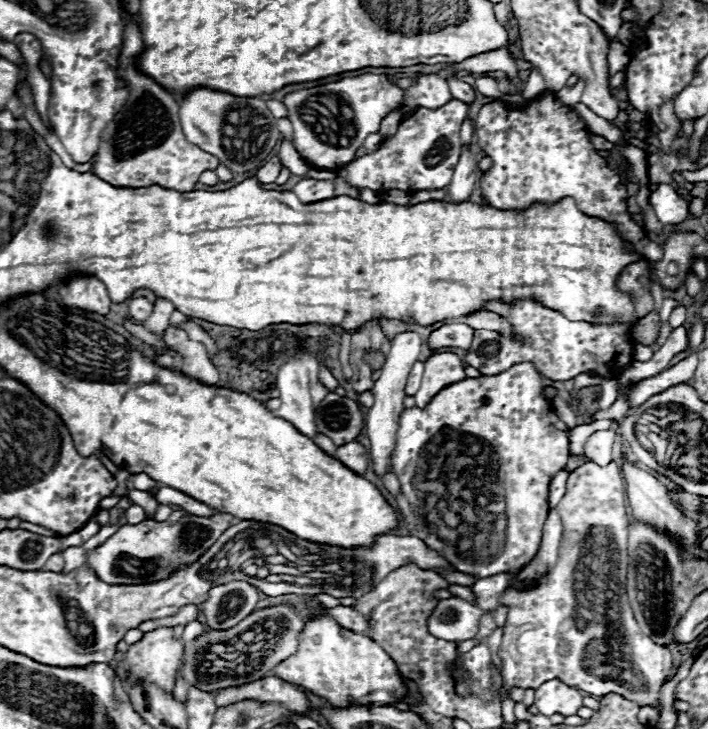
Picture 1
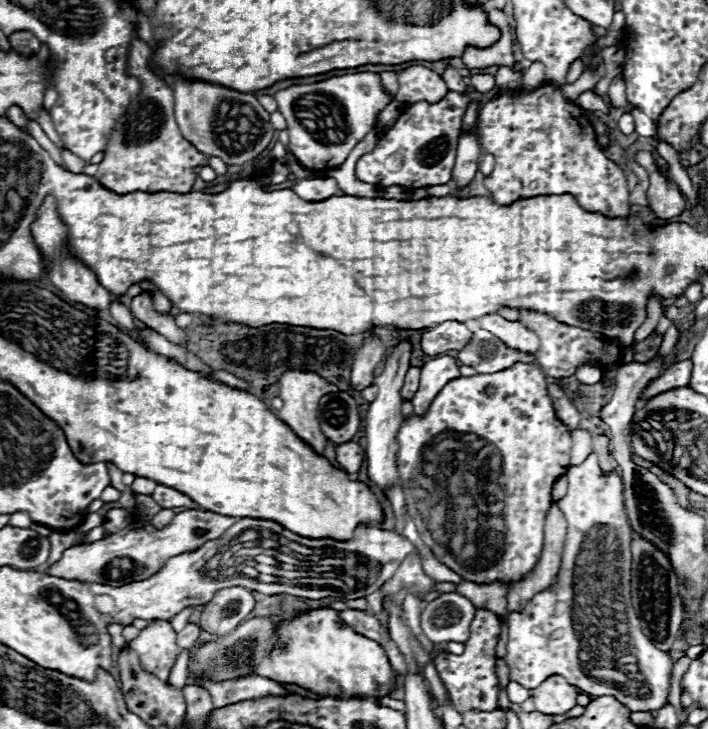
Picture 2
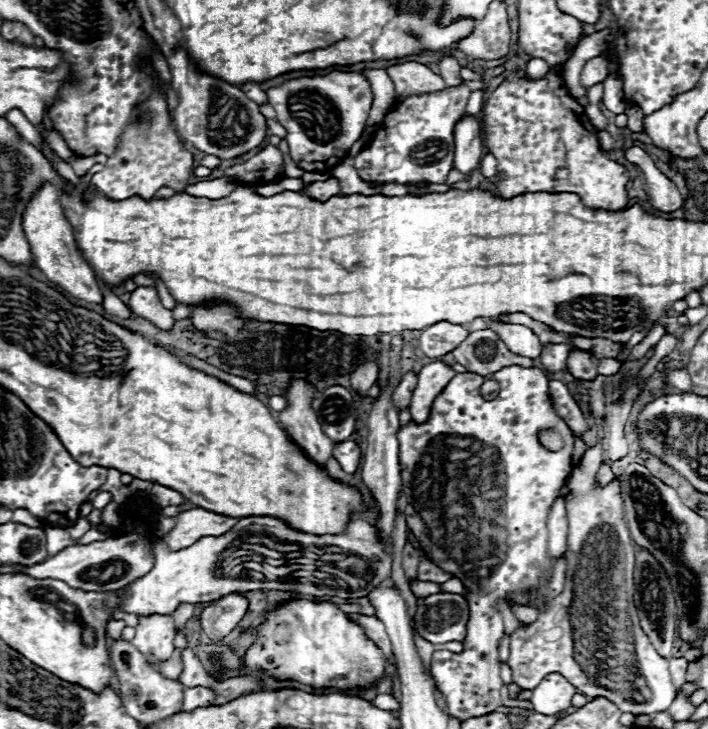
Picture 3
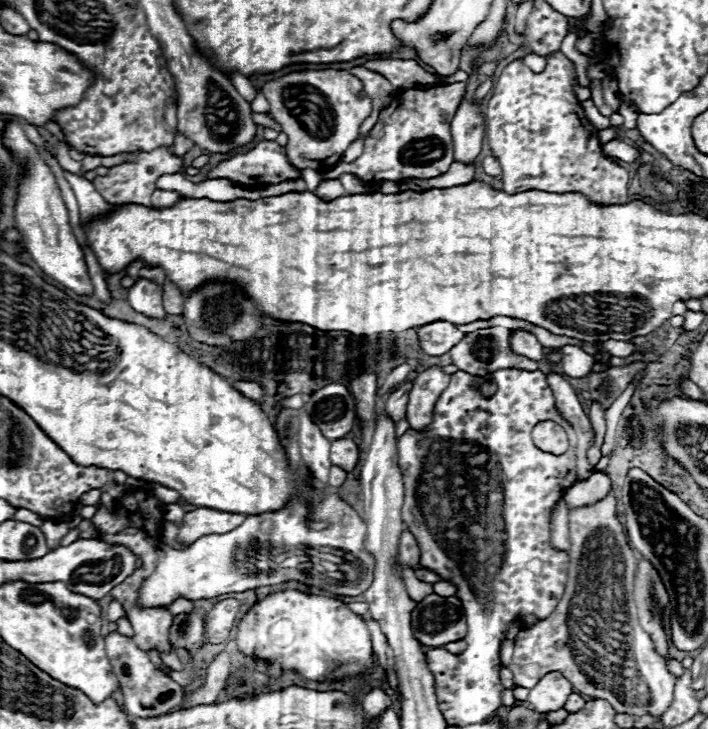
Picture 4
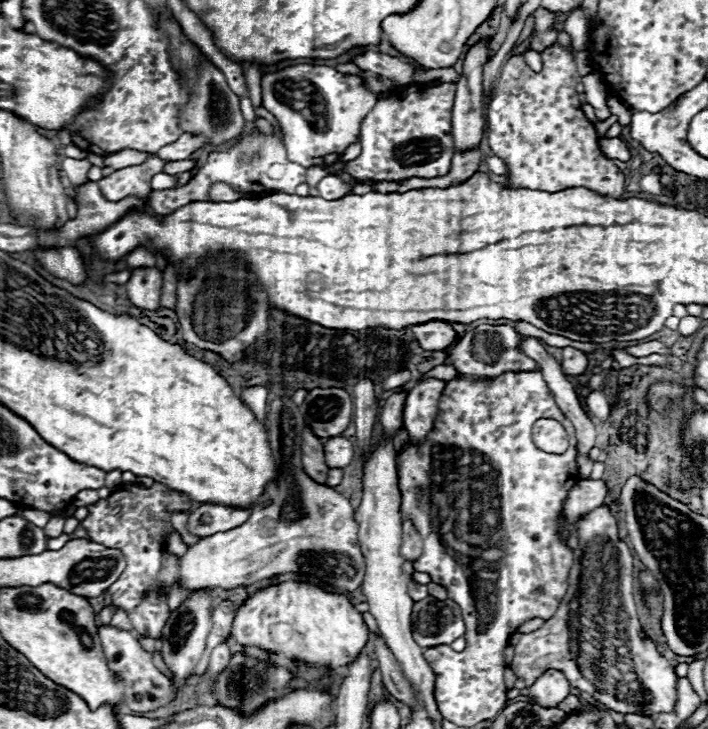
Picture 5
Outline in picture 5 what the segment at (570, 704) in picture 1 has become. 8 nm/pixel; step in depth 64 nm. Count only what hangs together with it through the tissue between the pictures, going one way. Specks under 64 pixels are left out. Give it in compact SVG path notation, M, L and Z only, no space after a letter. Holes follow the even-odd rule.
M546 670L532 686L530 686L530 698L536 700L542 708L554 708L558 706L566 696L570 694L570 682L562 676L558 670Z

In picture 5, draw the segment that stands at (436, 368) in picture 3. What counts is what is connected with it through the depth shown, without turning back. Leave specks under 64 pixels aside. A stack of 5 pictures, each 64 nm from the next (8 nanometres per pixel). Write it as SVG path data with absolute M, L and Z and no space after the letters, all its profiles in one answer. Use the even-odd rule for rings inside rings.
M426 378L418 380L416 386L410 390L404 404L404 428L408 430L408 436L414 444L422 444L432 430L438 412L438 400L444 388L444 380Z

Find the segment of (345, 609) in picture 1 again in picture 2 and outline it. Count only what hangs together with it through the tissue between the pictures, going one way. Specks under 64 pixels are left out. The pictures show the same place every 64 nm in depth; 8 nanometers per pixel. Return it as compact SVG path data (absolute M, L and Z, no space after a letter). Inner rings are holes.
M340 610L338 616L356 632L384 644L384 630L376 618L368 616L366 612L360 612L360 610Z

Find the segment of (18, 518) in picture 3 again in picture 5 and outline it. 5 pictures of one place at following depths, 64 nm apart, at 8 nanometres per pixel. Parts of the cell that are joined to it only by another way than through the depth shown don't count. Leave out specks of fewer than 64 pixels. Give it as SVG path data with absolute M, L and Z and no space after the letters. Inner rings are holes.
M24 508L24 510L20 510L18 512L22 518L26 518L26 520L30 520L34 526L38 526L38 528L44 528L46 526L46 522L54 516L54 514L46 514L46 512L38 512L38 510L30 510L30 508Z

